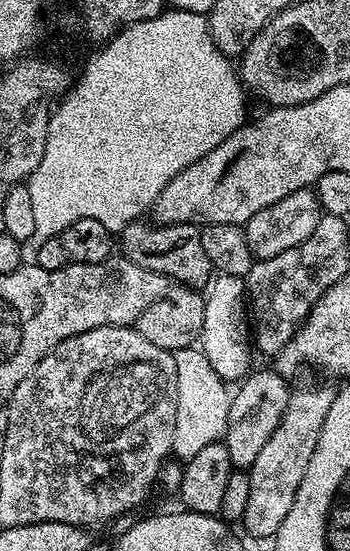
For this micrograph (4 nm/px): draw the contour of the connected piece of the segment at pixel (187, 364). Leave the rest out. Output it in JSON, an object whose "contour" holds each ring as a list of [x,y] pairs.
{"contour":[[[200,347],[174,349],[172,355],[175,359],[175,379],[177,380],[173,453],[181,456],[181,459],[188,459],[199,455],[203,447],[224,438],[231,389],[223,378],[215,375],[215,367],[207,363],[207,355]]]}

